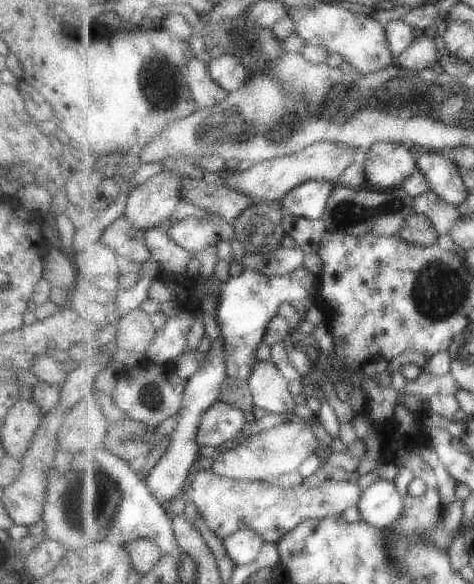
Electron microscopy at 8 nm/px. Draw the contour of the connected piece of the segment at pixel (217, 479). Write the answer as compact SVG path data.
M212 468L199 470L194 476L185 498L198 509L208 528L218 538L229 537L236 527L254 529L266 543L277 543L308 519L323 519L341 515L357 506L365 488L352 479L337 481L326 478L314 487L298 485L289 489L264 481L245 481L218 476Z

